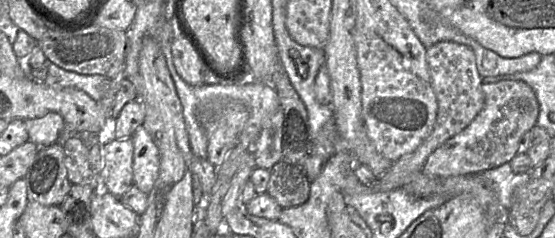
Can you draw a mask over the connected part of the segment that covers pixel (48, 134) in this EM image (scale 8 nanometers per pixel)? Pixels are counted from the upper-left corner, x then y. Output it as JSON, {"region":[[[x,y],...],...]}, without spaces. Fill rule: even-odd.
{"region":[[[50,112],[42,118],[27,119],[25,124],[29,142],[39,147],[49,147],[57,143],[66,128],[64,118],[56,112]]]}

